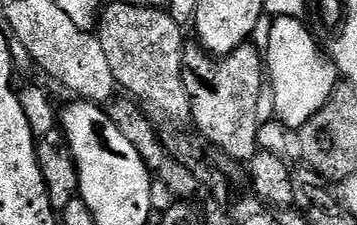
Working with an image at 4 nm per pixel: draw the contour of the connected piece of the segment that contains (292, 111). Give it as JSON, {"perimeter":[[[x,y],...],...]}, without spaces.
{"perimeter":[[[274,18],[271,21],[270,31],[266,34],[266,50],[264,46],[264,66],[268,71],[268,94],[274,97],[273,117],[287,131],[297,131],[305,122],[312,120],[324,104],[332,96],[334,87],[339,85],[340,75],[338,69],[334,67],[334,59],[329,53],[324,52],[318,47],[318,42],[314,39],[314,34],[305,25],[307,24],[300,18]]]}

